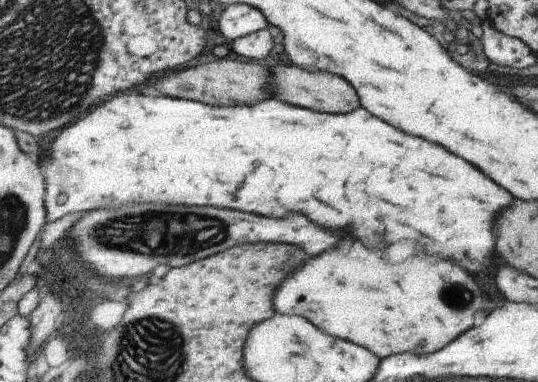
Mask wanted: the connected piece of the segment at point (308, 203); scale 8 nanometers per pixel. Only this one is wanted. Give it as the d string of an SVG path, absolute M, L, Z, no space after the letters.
M122 92L114 96L108 103L94 108L94 112L89 112L82 120L72 123L53 135L55 138L42 149L41 168L47 178L47 211L48 223L56 222L64 218L66 214L76 214L76 212L87 213L99 209L116 208L124 206L130 202L168 202L168 204L200 204L200 206L220 206L220 208L236 208L236 210L246 210L254 214L266 214L266 216L286 216L290 210L294 212L304 212L308 214L314 222L324 224L328 228L338 228L338 230L350 230L356 238L364 240L368 246L390 246L400 240L418 240L418 250L428 250L428 254L440 254L444 258L454 258L458 264L468 268L468 272L482 272L486 270L490 258L496 255L496 240L498 236L492 230L492 224L498 216L498 212L504 212L516 198L504 188L492 182L484 172L480 172L476 166L466 162L464 158L448 152L444 146L438 144L428 144L424 138L410 136L386 120L378 120L378 116L370 114L364 108L358 108L356 112L350 114L322 114L322 112L312 112L300 106L284 104L277 99L267 99L252 106L226 106L208 105L199 101L178 99L167 95L146 92Z

